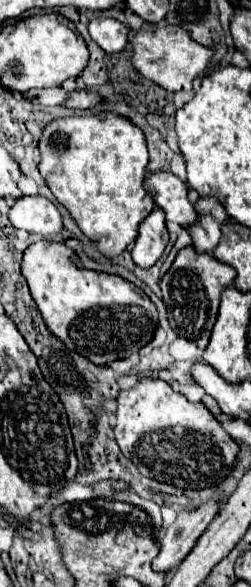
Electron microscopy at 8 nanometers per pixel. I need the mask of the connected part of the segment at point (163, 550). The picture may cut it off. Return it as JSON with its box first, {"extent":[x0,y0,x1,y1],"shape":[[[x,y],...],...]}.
{"extent":[154,501,216,571],"shape":[[[208,501],[202,503],[198,509],[178,513],[176,521],[160,537],[160,553],[154,559],[154,569],[170,571],[180,565],[180,561],[190,553],[190,549],[196,545],[196,541],[206,531],[216,513],[216,501]]]}

